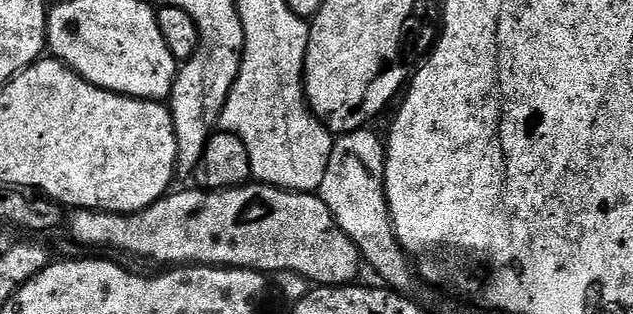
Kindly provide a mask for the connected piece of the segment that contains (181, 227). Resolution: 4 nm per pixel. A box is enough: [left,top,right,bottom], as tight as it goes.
[65,183,361,287]

